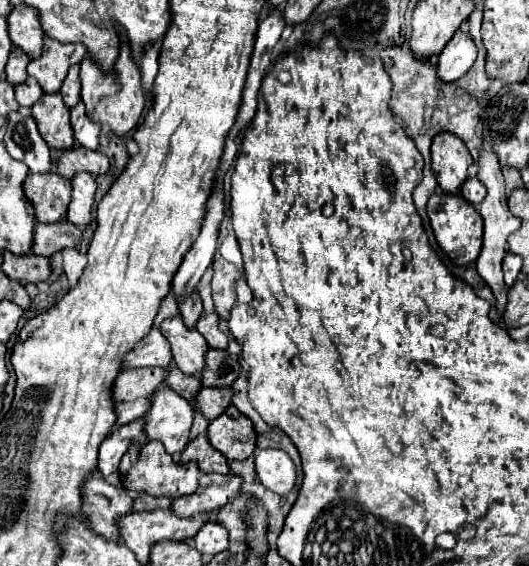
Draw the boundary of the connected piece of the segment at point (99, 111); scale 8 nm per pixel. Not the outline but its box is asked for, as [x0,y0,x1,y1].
[60,27,144,135]

